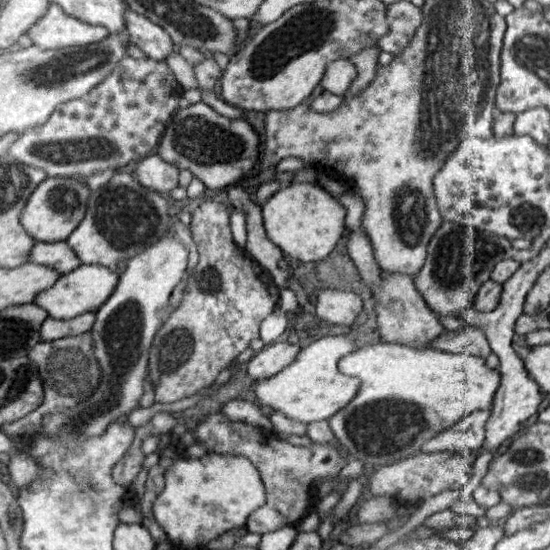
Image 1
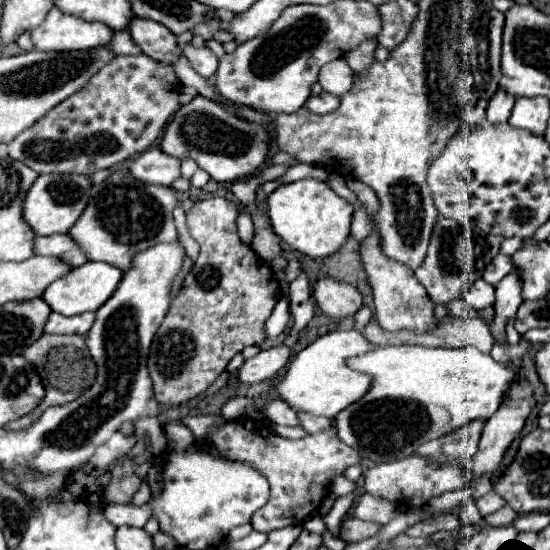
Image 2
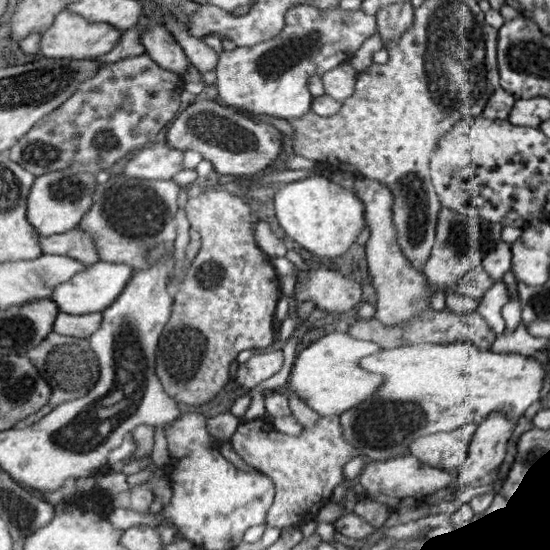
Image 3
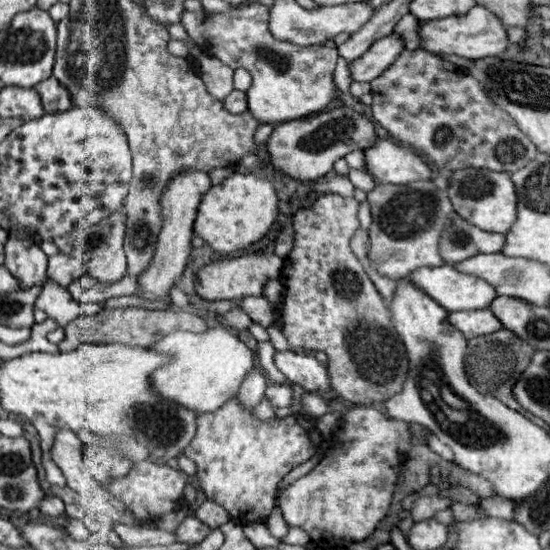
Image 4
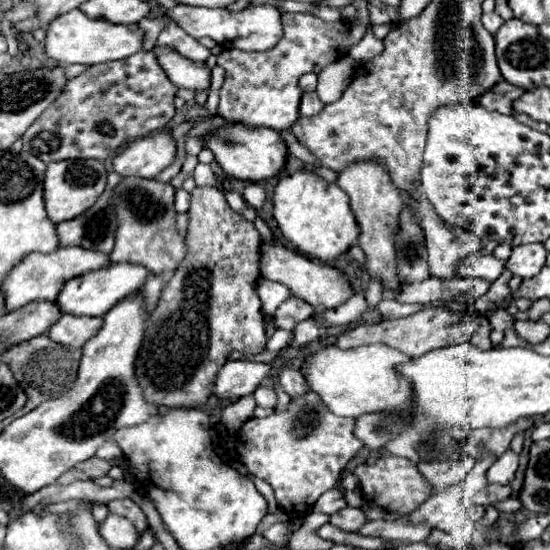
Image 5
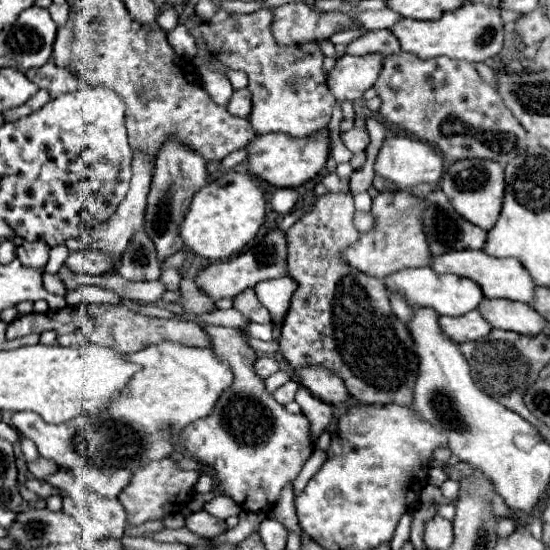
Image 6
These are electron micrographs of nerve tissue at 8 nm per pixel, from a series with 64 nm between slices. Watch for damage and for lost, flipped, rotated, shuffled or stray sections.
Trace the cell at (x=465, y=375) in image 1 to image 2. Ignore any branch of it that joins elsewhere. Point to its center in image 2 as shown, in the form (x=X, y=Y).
(x=420, y=393)

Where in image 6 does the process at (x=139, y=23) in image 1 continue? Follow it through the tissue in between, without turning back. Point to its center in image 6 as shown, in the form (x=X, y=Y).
(x=352, y=76)

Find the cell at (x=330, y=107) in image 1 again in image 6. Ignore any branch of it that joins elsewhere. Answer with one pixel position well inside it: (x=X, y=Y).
(x=240, y=103)

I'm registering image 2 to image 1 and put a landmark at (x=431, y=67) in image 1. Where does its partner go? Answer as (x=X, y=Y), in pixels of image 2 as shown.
(x=430, y=66)

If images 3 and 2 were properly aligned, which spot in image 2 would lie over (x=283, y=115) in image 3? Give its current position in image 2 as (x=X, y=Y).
(x=278, y=115)

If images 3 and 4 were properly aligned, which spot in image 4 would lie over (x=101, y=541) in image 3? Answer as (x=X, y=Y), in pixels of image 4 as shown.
(x=461, y=540)

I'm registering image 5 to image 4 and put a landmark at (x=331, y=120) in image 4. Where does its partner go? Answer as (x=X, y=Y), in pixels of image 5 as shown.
(x=215, y=120)

